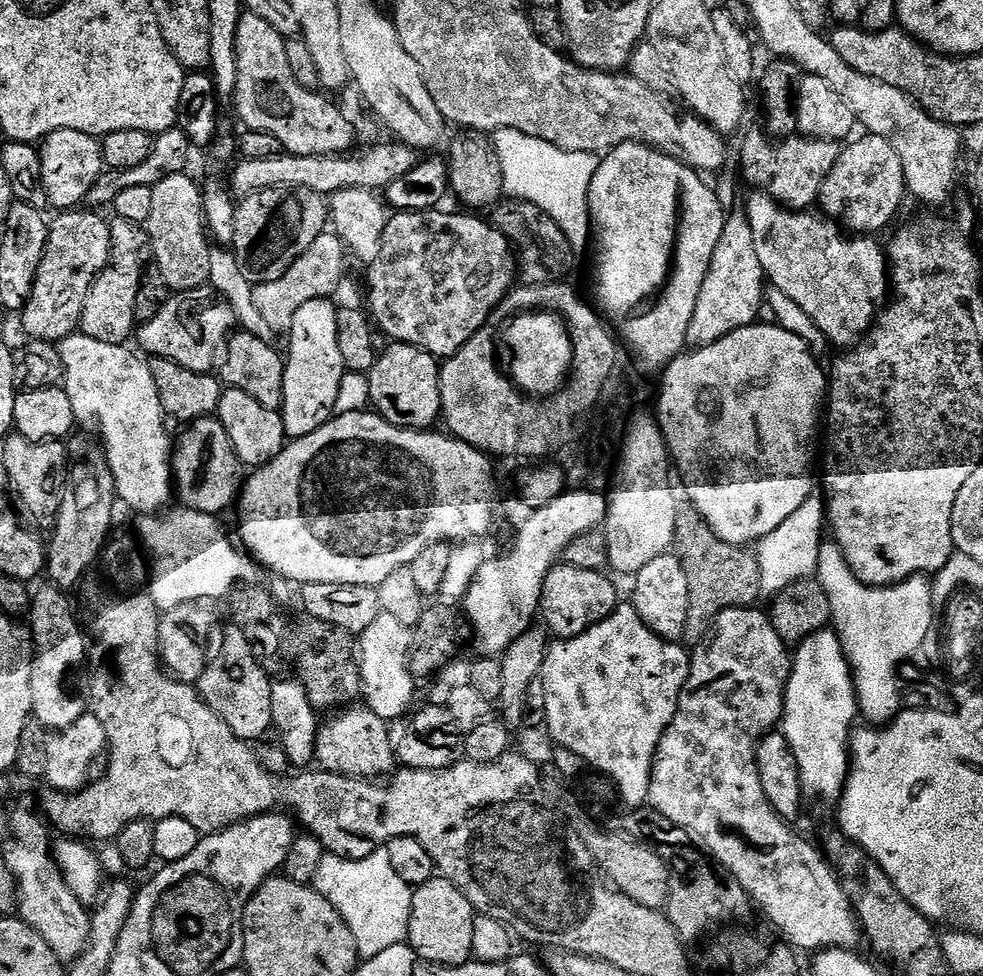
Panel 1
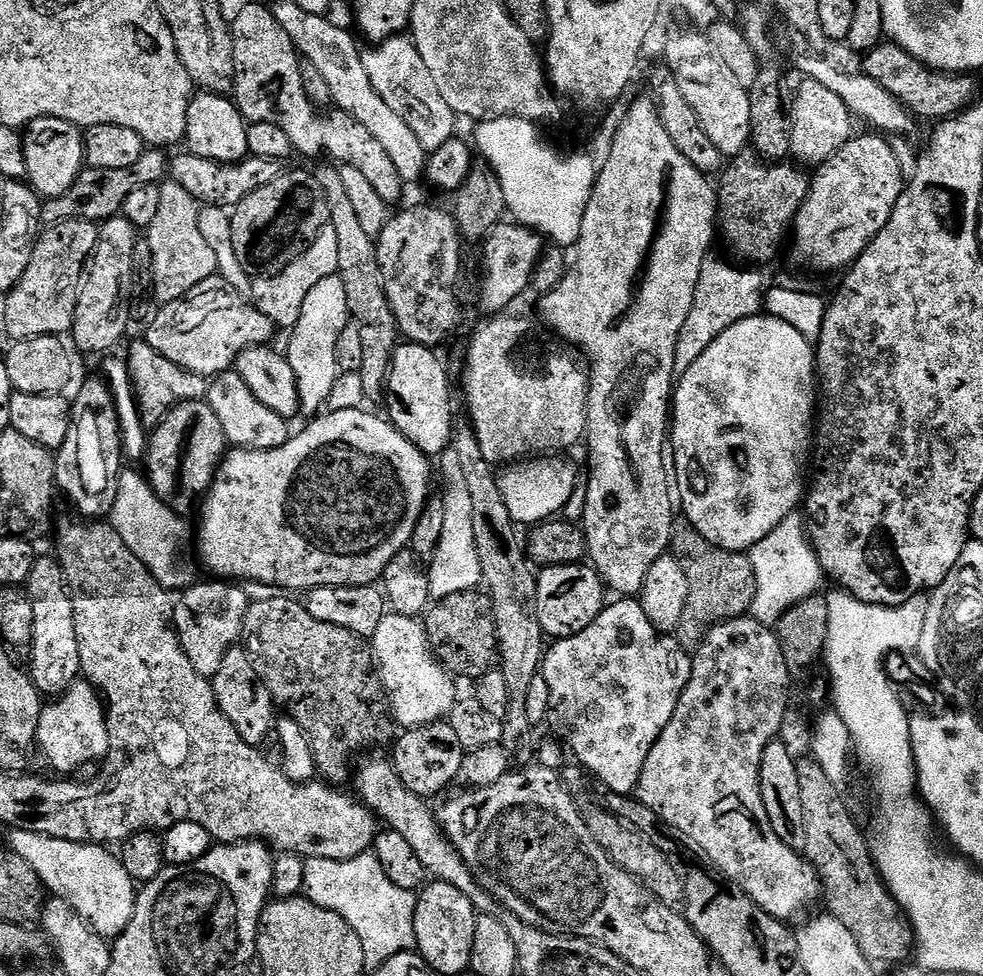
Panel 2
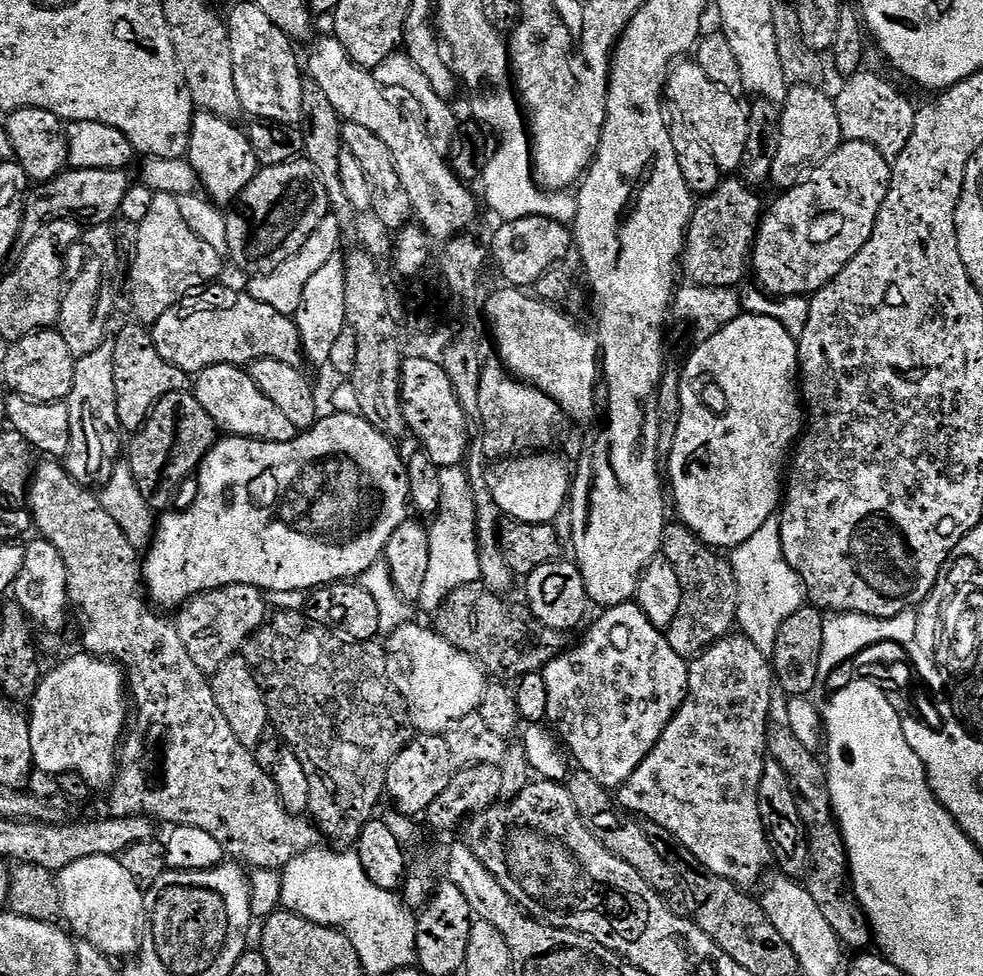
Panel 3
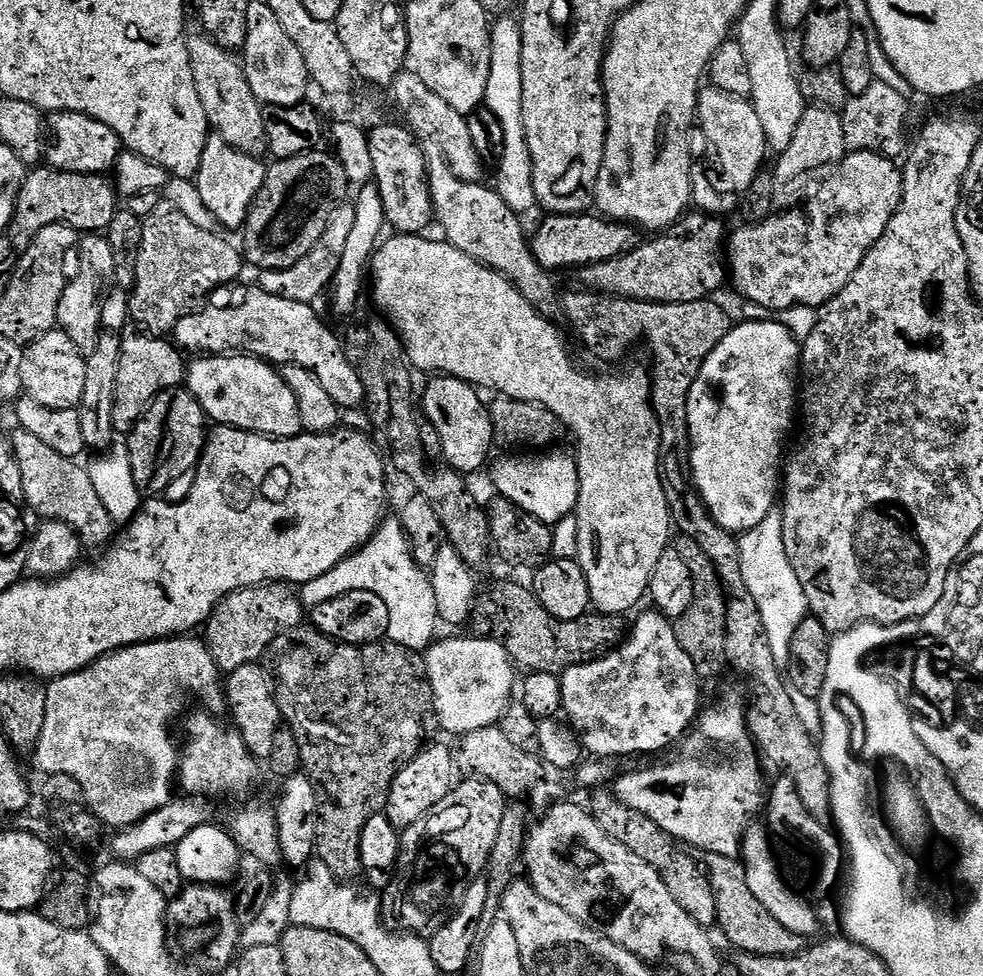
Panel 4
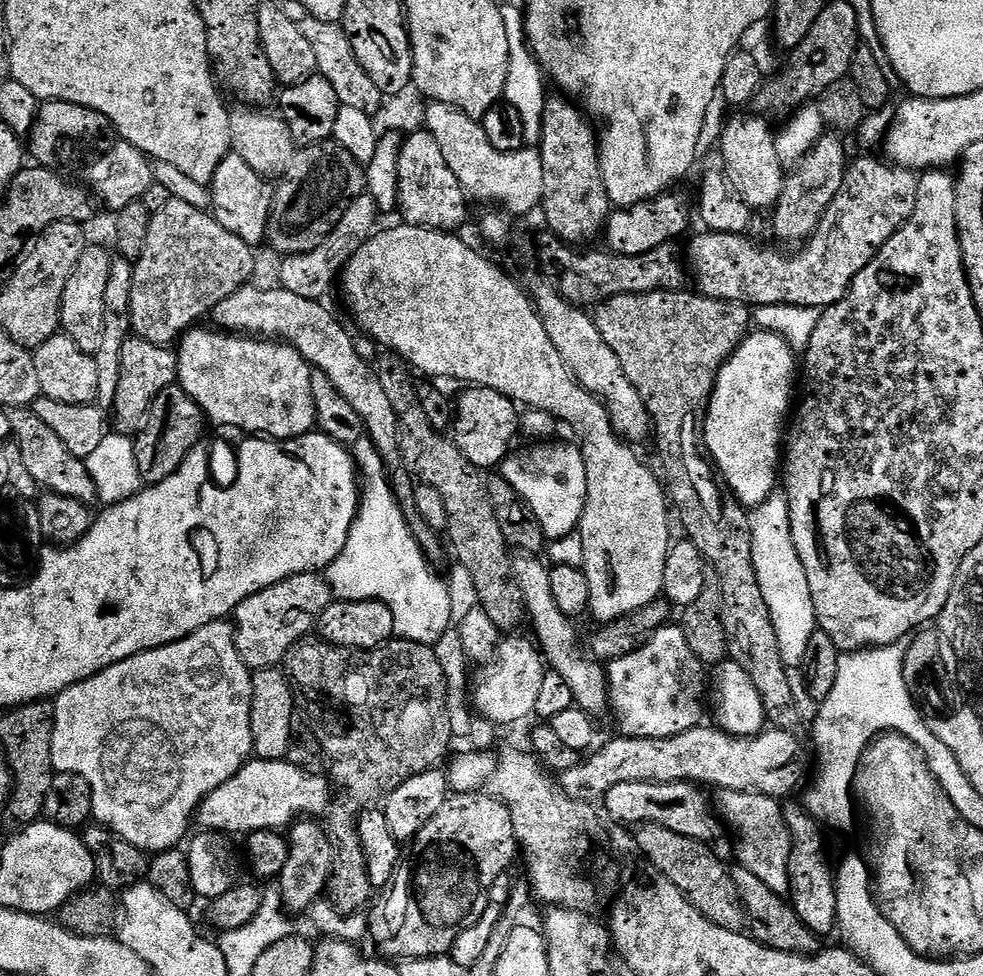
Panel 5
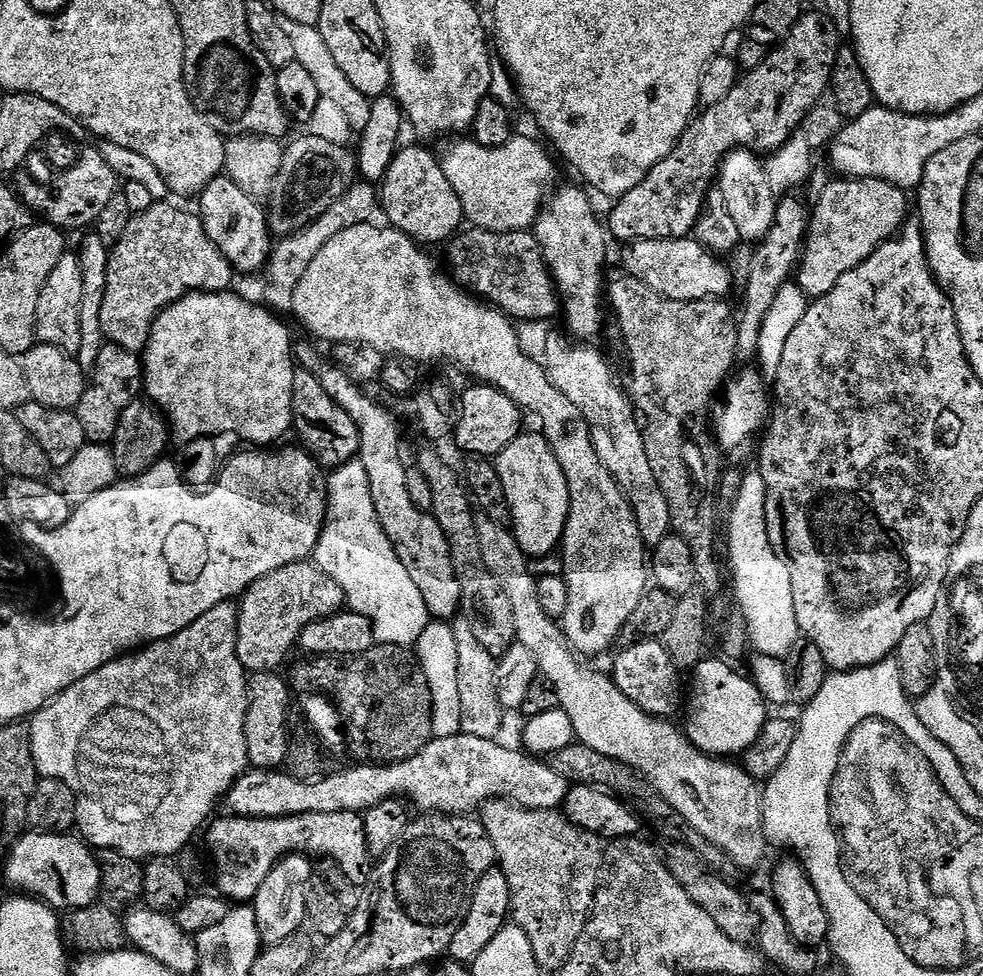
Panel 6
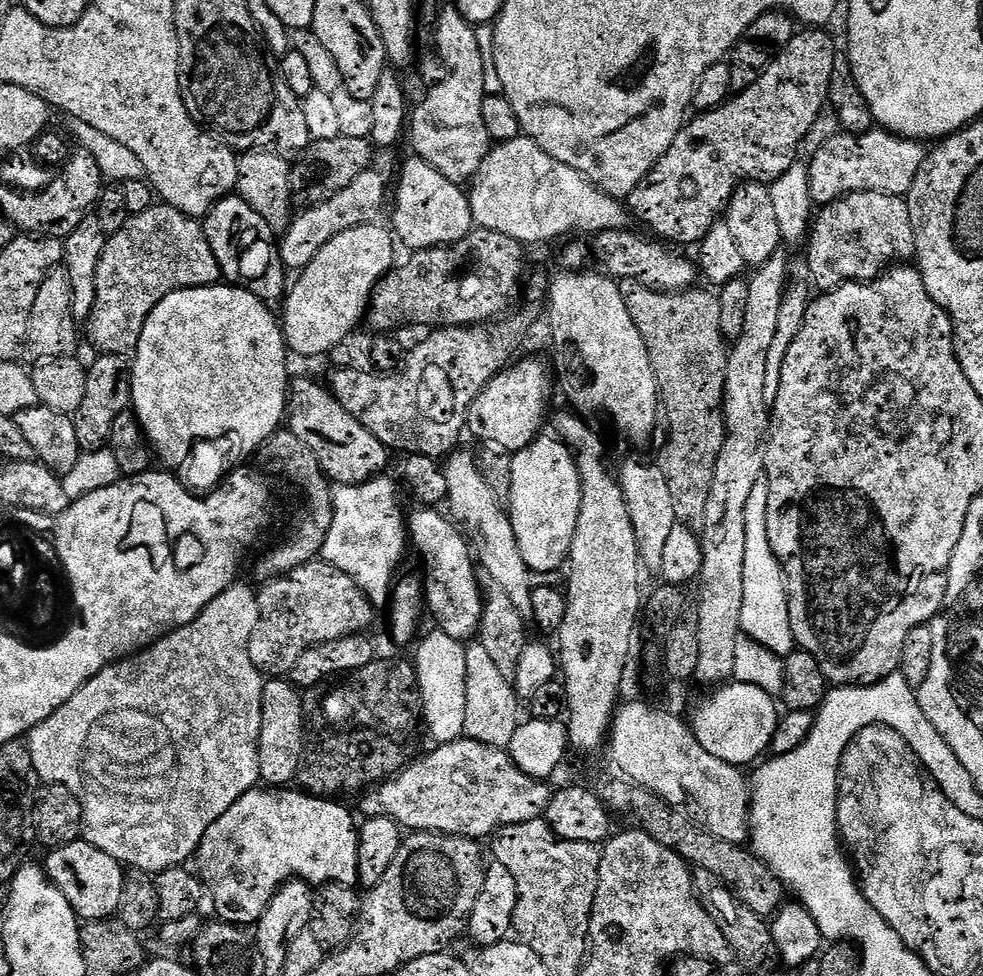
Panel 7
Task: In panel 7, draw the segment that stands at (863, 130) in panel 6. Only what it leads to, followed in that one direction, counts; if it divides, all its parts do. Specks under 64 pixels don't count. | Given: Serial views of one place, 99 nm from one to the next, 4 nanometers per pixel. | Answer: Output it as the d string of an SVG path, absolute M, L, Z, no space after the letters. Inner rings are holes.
M873 130L859 134L839 134L827 142L822 150L807 165L813 201L817 205L832 204L855 192L881 192L891 196L907 197L913 180L924 165L926 148L919 140L905 140L895 132ZM884 148L900 148L900 152L891 152Z

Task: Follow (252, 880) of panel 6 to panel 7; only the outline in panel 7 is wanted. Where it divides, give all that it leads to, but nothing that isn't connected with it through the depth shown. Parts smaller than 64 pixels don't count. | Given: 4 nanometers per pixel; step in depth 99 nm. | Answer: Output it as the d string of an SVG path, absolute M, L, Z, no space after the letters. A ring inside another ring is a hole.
M268 786L250 789L222 818L218 818L206 830L195 859L200 860L198 875L210 900L216 903L221 921L241 926L255 925L266 914L276 891L290 880L303 880L313 886L342 884L352 886L359 881L360 834L358 820L348 808L343 808L332 798L321 798L307 791L273 790Z

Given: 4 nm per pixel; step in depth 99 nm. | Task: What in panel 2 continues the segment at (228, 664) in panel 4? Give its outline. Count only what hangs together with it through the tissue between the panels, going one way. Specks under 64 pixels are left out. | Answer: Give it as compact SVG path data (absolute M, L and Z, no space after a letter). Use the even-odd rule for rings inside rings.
M212 582L216 584L195 584L189 583L179 593L172 609L172 622L180 639L182 650L186 658L190 658L194 670L206 677L214 677L218 674L218 666L222 666L222 658L228 651L237 647L245 635L244 619L248 613L250 599L243 587L236 582Z

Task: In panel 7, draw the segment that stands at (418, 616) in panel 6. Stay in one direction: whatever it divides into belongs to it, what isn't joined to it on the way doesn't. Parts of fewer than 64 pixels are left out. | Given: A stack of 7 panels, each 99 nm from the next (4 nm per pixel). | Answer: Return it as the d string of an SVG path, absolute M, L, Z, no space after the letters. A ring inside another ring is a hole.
M381 474L365 484L339 485L332 493L334 518L322 559L342 570L342 574L350 574L376 606L389 603L397 579L396 567L404 556L404 544L406 548L406 512L400 509L401 485L397 484L388 474Z

